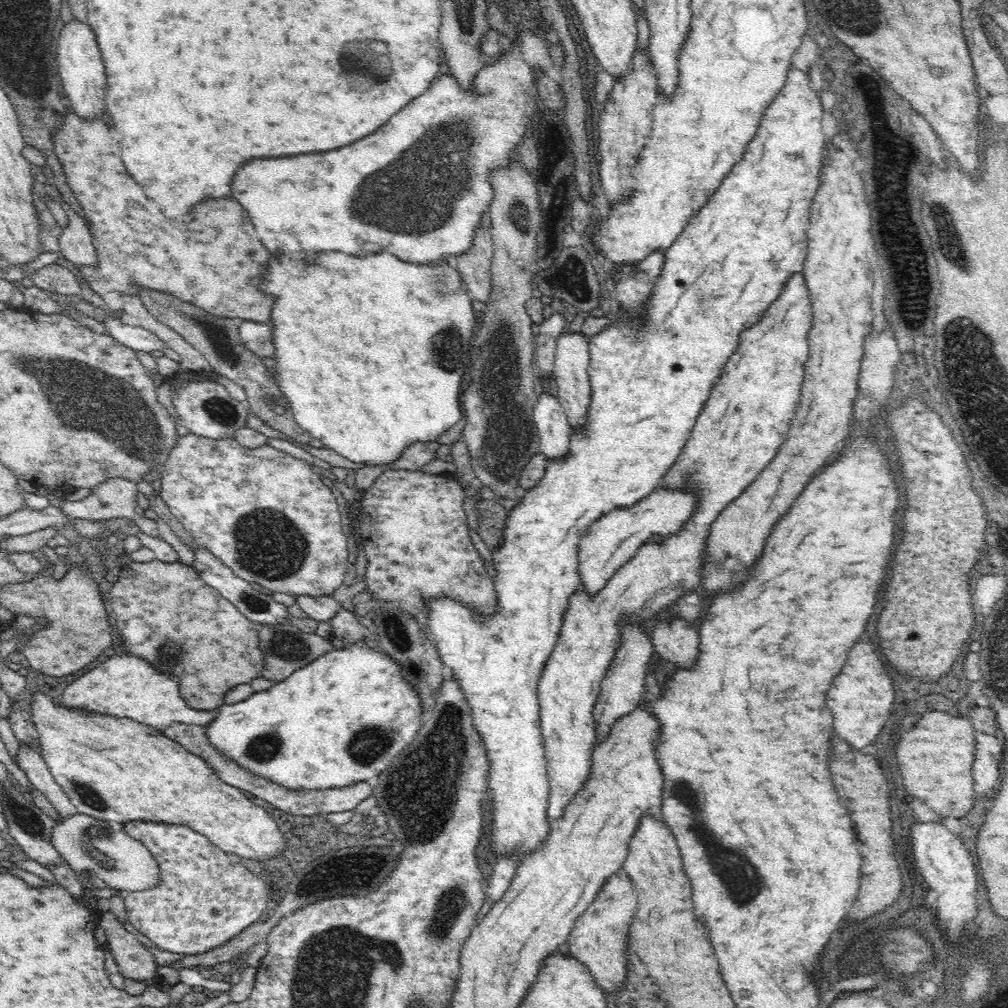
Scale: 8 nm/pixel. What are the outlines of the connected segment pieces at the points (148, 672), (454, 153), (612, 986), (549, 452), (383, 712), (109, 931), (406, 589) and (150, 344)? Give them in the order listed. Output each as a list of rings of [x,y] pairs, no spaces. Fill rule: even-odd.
[[[114,656],[92,672],[88,670],[88,674],[70,684],[60,700],[68,707],[134,719],[158,729],[161,733],[172,724],[202,727],[213,720],[213,712],[187,706],[179,690],[180,687],[174,679],[170,676],[158,676],[158,672],[150,668],[146,659],[138,656]]]
[[[526,32],[524,46],[516,48],[512,58],[502,64],[492,64],[490,70],[480,74],[480,90],[486,94],[492,92],[492,96],[480,100],[472,98],[460,90],[462,85],[459,82],[442,76],[420,98],[411,101],[404,110],[398,112],[398,116],[394,116],[386,126],[382,126],[372,136],[354,142],[352,146],[320,154],[250,160],[250,164],[238,168],[238,176],[234,176],[232,196],[244,204],[258,230],[256,236],[260,236],[260,240],[272,254],[340,250],[354,256],[368,256],[370,252],[388,250],[406,262],[426,264],[453,260],[472,246],[483,213],[488,212],[492,203],[490,172],[510,164],[514,146],[518,144],[518,140],[522,140],[526,114],[536,112],[532,102],[532,96],[536,96],[536,88],[532,88],[534,74],[530,66],[548,62],[550,54],[544,44],[536,36],[530,36]],[[362,186],[364,192],[360,198],[360,212],[364,216],[356,212],[356,200]]]
[[[620,869],[608,878],[594,902],[587,906],[586,912],[578,918],[574,930],[567,936],[570,937],[571,958],[578,959],[590,968],[606,994],[618,990],[626,980],[626,932],[629,931],[630,921],[633,920],[637,908],[638,895],[635,894],[634,883],[631,882],[630,875]]]
[[[550,393],[540,394],[532,417],[544,456],[554,460],[566,454],[570,448],[572,428],[562,406],[559,406],[558,397]]]
[[[362,640],[360,642],[347,645],[343,649],[332,649],[330,652],[316,658],[312,664],[308,664],[300,670],[296,670],[292,676],[288,676],[286,681],[280,682],[267,692],[262,694],[254,694],[244,702],[238,702],[234,706],[224,706],[220,710],[220,718],[218,722],[210,728],[210,738],[212,743],[224,751],[228,757],[232,757],[234,761],[238,761],[240,765],[262,775],[288,789],[327,789],[342,788],[350,786],[357,782],[374,782],[387,768],[388,764],[394,764],[394,758],[400,756],[408,746],[410,740],[414,740],[418,728],[422,728],[422,716],[424,716],[424,703],[418,698],[419,692],[412,688],[411,682],[402,671],[402,663],[394,659],[388,652],[378,650],[377,645],[371,645]]]
[[[100,912],[98,924],[105,929],[107,946],[115,958],[119,972],[126,980],[139,980],[151,984],[161,982],[156,973],[158,966],[149,948],[145,947],[135,935],[126,931],[114,913]]]
[[[391,470],[384,473],[373,484],[370,492],[364,494],[364,510],[362,510],[362,512],[364,512],[364,518],[362,518],[362,532],[360,532],[360,536],[364,536],[364,540],[366,540],[366,549],[369,562],[371,563],[367,571],[367,584],[369,585],[367,593],[374,594],[374,592],[378,592],[378,596],[382,596],[382,598],[404,602],[402,608],[408,610],[408,612],[412,612],[412,614],[414,614],[414,619],[420,620],[423,625],[427,624],[427,621],[424,621],[424,616],[422,616],[422,612],[424,612],[422,600],[424,600],[424,598],[462,598],[462,600],[470,600],[468,604],[476,606],[478,610],[484,610],[484,612],[494,614],[497,607],[497,595],[495,594],[493,586],[493,578],[489,576],[487,570],[484,570],[486,561],[480,558],[480,553],[476,551],[476,548],[474,548],[470,540],[468,532],[469,527],[466,522],[466,512],[462,505],[467,496],[468,491],[466,491],[466,489],[462,487],[462,483],[458,482],[458,479],[454,478],[452,475],[432,475],[420,470]]]
[[[108,316],[103,320],[105,334],[134,351],[163,350],[166,344],[153,333],[138,326],[130,326],[121,319]]]

